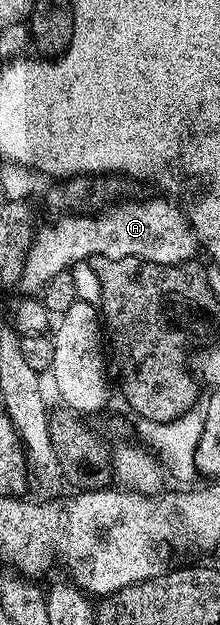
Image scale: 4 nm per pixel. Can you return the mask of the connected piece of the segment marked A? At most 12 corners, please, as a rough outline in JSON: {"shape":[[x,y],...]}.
{"shape":[[163,197],[36,230],[24,292],[94,255],[173,265],[201,244]]}

